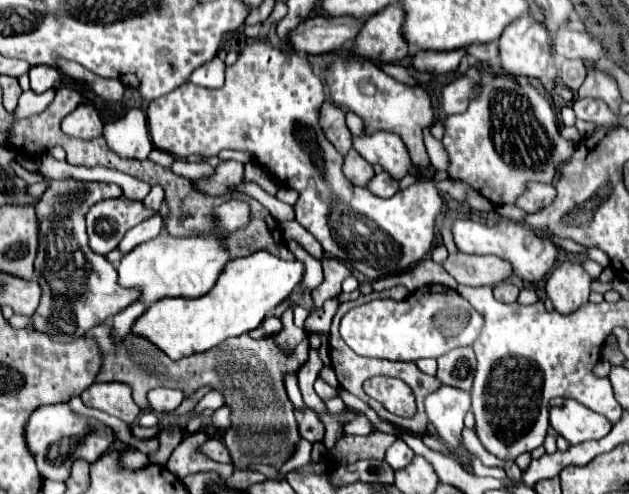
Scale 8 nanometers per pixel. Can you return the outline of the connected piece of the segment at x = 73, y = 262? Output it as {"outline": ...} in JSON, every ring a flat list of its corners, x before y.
{"outline":[[75,180,49,182,49,188,35,208,41,232,35,272,43,288,41,304,33,314,35,330,47,332,55,336,55,340,71,342,91,330,91,326,113,318,117,312,139,300,139,290,121,288,117,282,115,266,105,256,91,252,87,246,83,216,87,214,89,206,119,196,123,196,123,190,117,184,79,184]]}

